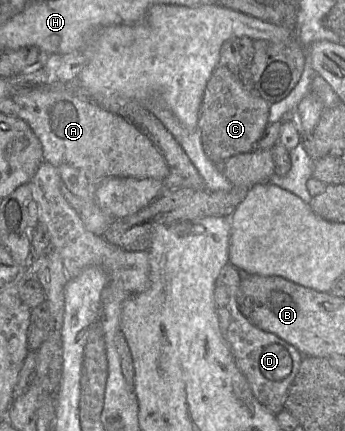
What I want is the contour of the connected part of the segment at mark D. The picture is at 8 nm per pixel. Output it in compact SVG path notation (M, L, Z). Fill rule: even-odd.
M228 262L216 280L214 301L220 330L254 397L264 408L276 415L284 409L288 389L300 369L304 356L291 344L273 333L258 328L242 315L237 303L241 278L240 270Z

